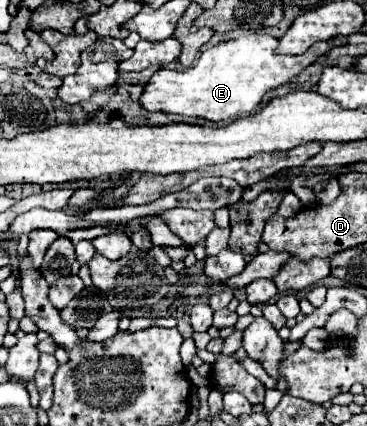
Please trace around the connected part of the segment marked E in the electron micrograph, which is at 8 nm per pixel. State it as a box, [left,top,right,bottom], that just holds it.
[140,31,338,121]

